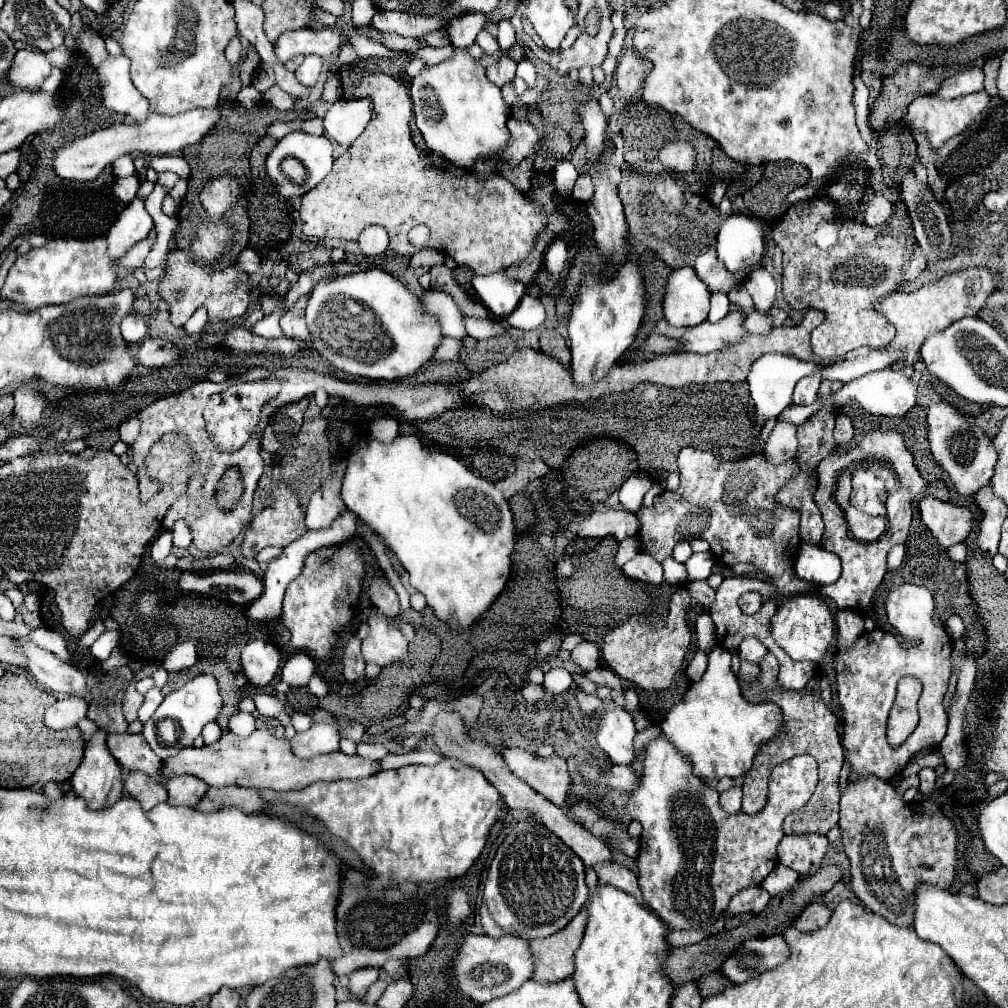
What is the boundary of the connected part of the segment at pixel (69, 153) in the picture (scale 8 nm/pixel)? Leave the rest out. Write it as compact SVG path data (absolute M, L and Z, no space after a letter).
M195 108L179 116L163 116L163 114L151 112L143 122L113 124L85 138L77 138L75 142L55 152L53 168L61 178L67 178L67 180L95 180L105 166L113 164L123 154L161 156L161 154L181 152L183 148L199 142L199 138L203 138L203 134L207 134L207 130L211 130L211 126L215 126L217 120L219 120L219 112L215 108L209 108L209 110Z

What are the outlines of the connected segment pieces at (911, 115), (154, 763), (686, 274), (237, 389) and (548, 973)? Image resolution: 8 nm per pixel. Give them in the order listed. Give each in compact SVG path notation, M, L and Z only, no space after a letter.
M985 90L969 94L969 96L963 96L963 98L953 98L953 100L941 100L941 98L935 98L931 94L919 96L919 98L915 98L907 106L907 112L905 112L905 116L903 116L901 122L909 130L915 130L915 128L923 130L929 136L931 148L941 148L949 138L961 134L975 120L975 116L987 108L989 100L991 100L991 96Z
M107 734L107 748L123 768L139 770L161 780L161 760L141 734Z
M689 266L675 268L667 280L663 296L663 314L671 326L697 326L709 314L709 288Z
M265 378L257 382L243 382L243 384L231 384L225 392L215 394L209 398L205 406L205 422L207 422L207 434L213 440L213 444L219 450L239 450L253 434L259 412L263 408L263 402L271 400L279 392L281 382L275 378Z
M583 908L559 934L529 942L529 948L535 956L535 970L533 970L535 982L551 984L571 976L573 970L571 958L583 938L585 920L587 920L587 910Z

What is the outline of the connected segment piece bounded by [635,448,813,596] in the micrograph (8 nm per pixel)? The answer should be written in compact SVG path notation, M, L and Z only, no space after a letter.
M683 448L677 458L677 468L681 476L681 486L675 492L661 492L651 508L641 508L635 514L641 524L639 540L647 554L663 562L667 556L671 556L675 544L703 538L711 544L711 552L719 558L719 562L727 566L739 562L751 562L759 572L769 574L771 584L775 586L777 592L775 596L795 596L801 592L809 592L813 588L801 578L795 578L793 572L793 562L799 548L799 512L787 510L775 502L775 494L779 492L779 488L797 472L795 460L775 466L759 454L737 462L723 462L721 458L715 458L711 452Z

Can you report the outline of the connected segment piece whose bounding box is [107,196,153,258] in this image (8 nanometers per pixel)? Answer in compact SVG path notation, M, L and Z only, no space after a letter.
M135 196L119 214L115 224L109 230L109 254L113 258L123 256L135 242L145 240L149 230L153 228L153 220L145 210L145 200Z

